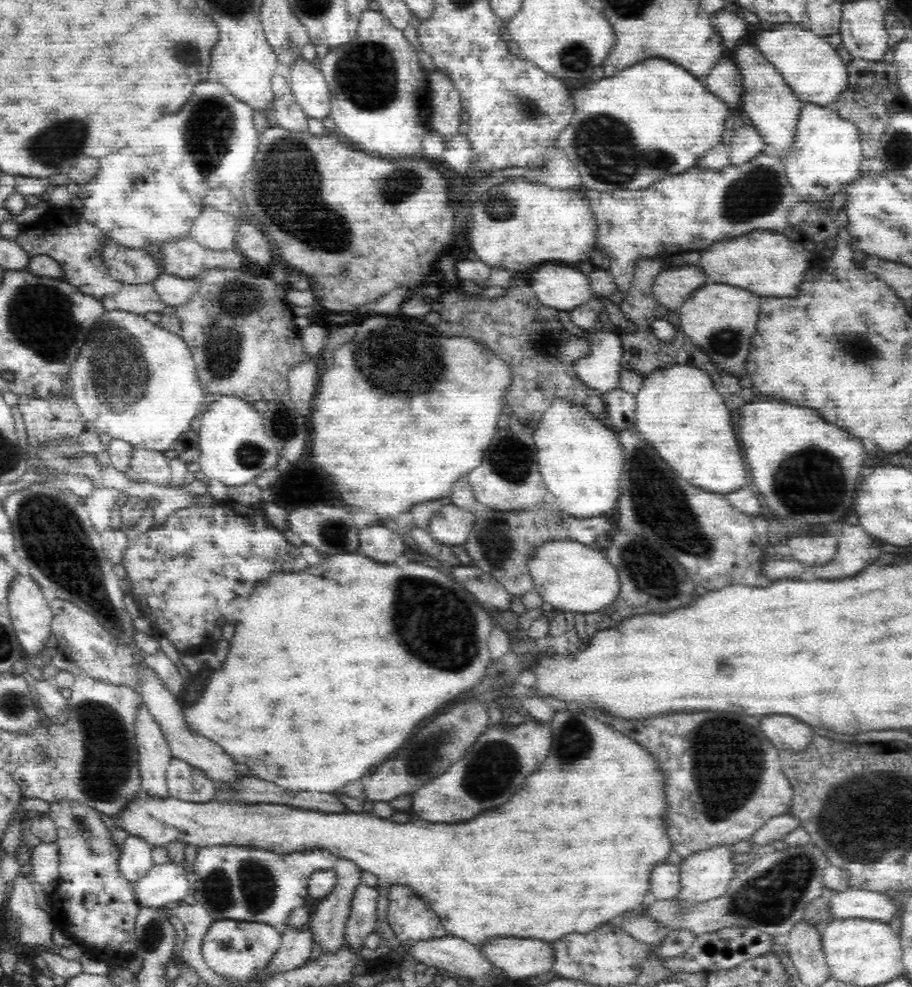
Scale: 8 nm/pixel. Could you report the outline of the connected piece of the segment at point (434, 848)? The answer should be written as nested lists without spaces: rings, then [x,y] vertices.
[[[558,711],[555,713],[555,717],[551,724],[548,725],[548,728],[547,734],[552,736],[552,742],[550,742],[552,748],[548,752],[548,758],[540,766],[540,772],[534,772],[534,776],[530,776],[526,780],[526,784],[522,784],[522,788],[518,788],[518,792],[510,798],[510,802],[506,802],[504,806],[500,806],[496,810],[486,812],[484,816],[479,816],[477,819],[472,820],[470,824],[432,824],[424,821],[410,821],[400,824],[393,823],[389,819],[380,819],[375,814],[367,814],[365,812],[352,814],[340,810],[329,813],[310,810],[309,808],[296,808],[287,804],[236,801],[233,798],[222,800],[216,798],[205,803],[195,803],[180,800],[170,794],[156,794],[155,792],[150,792],[143,784],[138,784],[138,788],[134,792],[128,792],[124,796],[122,806],[118,810],[114,810],[114,814],[109,815],[112,818],[114,817],[114,824],[112,824],[112,830],[106,828],[106,833],[112,840],[110,832],[120,830],[120,832],[126,834],[126,839],[140,839],[148,844],[151,849],[168,850],[173,844],[196,846],[199,849],[217,846],[237,846],[268,851],[278,856],[299,855],[314,852],[314,850],[326,850],[336,855],[339,859],[351,860],[362,871],[372,872],[379,878],[379,881],[386,883],[409,882],[413,884],[421,892],[421,895],[429,900],[431,906],[438,911],[440,918],[443,918],[443,926],[449,934],[461,936],[463,939],[471,940],[472,942],[478,942],[478,940],[484,940],[484,938],[490,938],[490,936],[513,936],[520,939],[538,939],[550,942],[570,932],[588,932],[600,922],[608,919],[617,919],[618,916],[621,916],[627,910],[640,907],[645,896],[651,892],[651,876],[654,869],[667,864],[670,852],[675,850],[675,848],[668,824],[668,814],[670,814],[668,788],[666,788],[668,776],[664,772],[664,764],[658,758],[654,758],[654,752],[650,752],[638,740],[630,740],[630,737],[626,736],[622,731],[601,723],[598,719],[586,714],[580,714],[580,712]]]

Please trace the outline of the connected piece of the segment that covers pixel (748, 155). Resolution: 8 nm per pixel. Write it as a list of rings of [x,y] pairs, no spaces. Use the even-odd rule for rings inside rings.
[[[748,124],[740,128],[736,136],[732,138],[731,153],[734,163],[742,163],[764,154],[770,143],[762,135],[756,124]]]

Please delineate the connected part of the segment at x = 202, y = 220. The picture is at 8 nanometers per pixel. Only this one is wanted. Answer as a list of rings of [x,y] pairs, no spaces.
[[[204,205],[198,216],[194,216],[190,231],[202,247],[230,249],[235,247],[240,222],[240,218],[232,213]]]

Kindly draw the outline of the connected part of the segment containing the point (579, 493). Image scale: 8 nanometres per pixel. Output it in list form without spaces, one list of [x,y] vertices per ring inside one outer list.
[[[555,399],[550,406],[546,407],[544,412],[538,414],[538,425],[536,428],[530,430],[532,435],[532,440],[534,441],[535,450],[535,462],[538,465],[538,473],[542,477],[542,482],[546,487],[548,492],[551,492],[556,497],[557,506],[560,510],[568,512],[574,517],[589,517],[596,516],[596,514],[602,514],[608,510],[612,509],[616,498],[618,498],[618,484],[619,484],[619,474],[622,466],[622,451],[619,443],[617,434],[612,430],[608,429],[603,421],[599,418],[594,418],[588,410],[582,408],[580,405],[573,405],[563,399]]]

